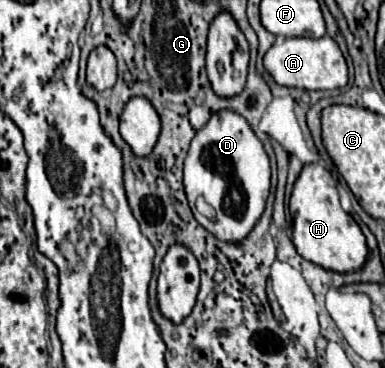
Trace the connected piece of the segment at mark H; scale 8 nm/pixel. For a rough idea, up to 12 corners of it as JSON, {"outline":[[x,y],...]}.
{"outline":[[303,166],[289,200],[297,252],[325,270],[367,258],[337,182]]}

